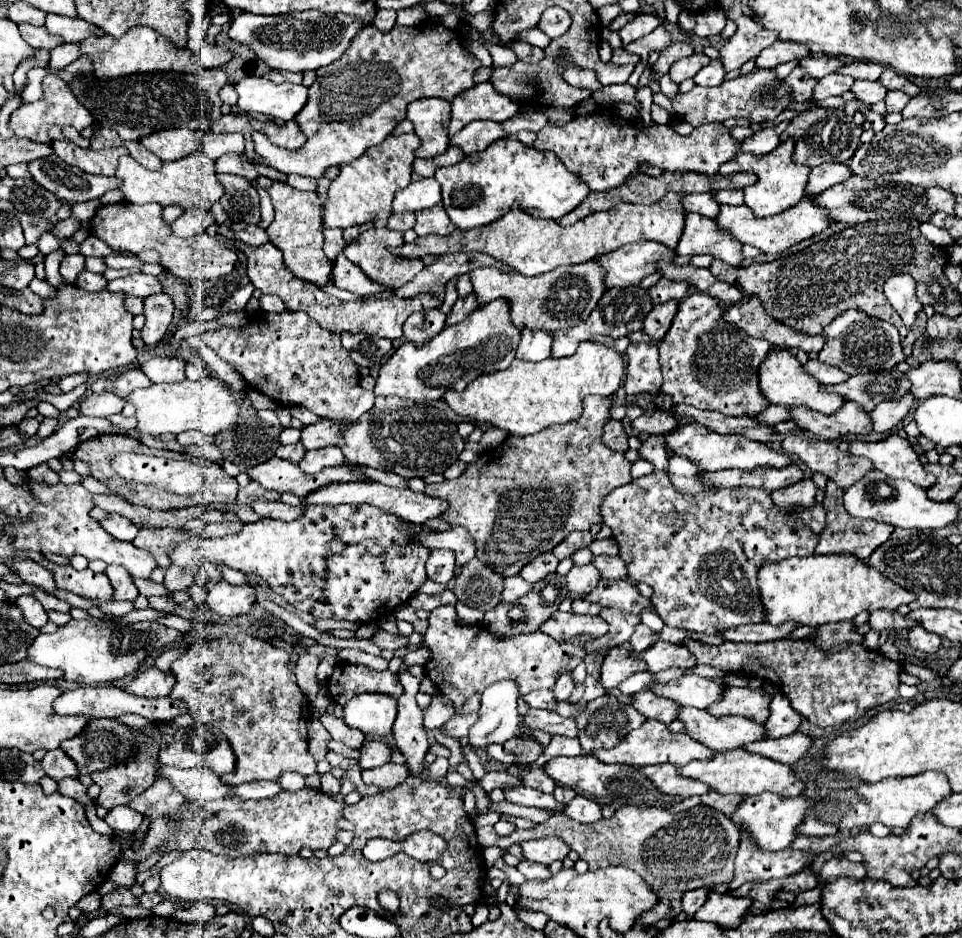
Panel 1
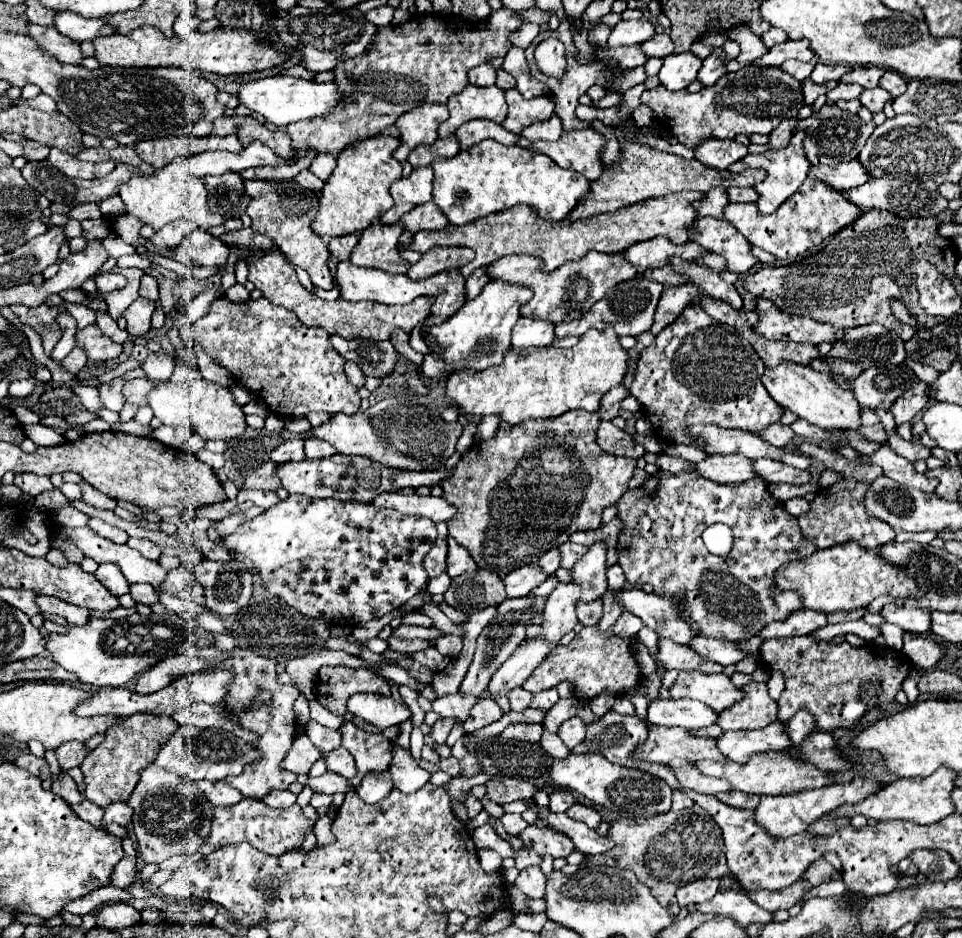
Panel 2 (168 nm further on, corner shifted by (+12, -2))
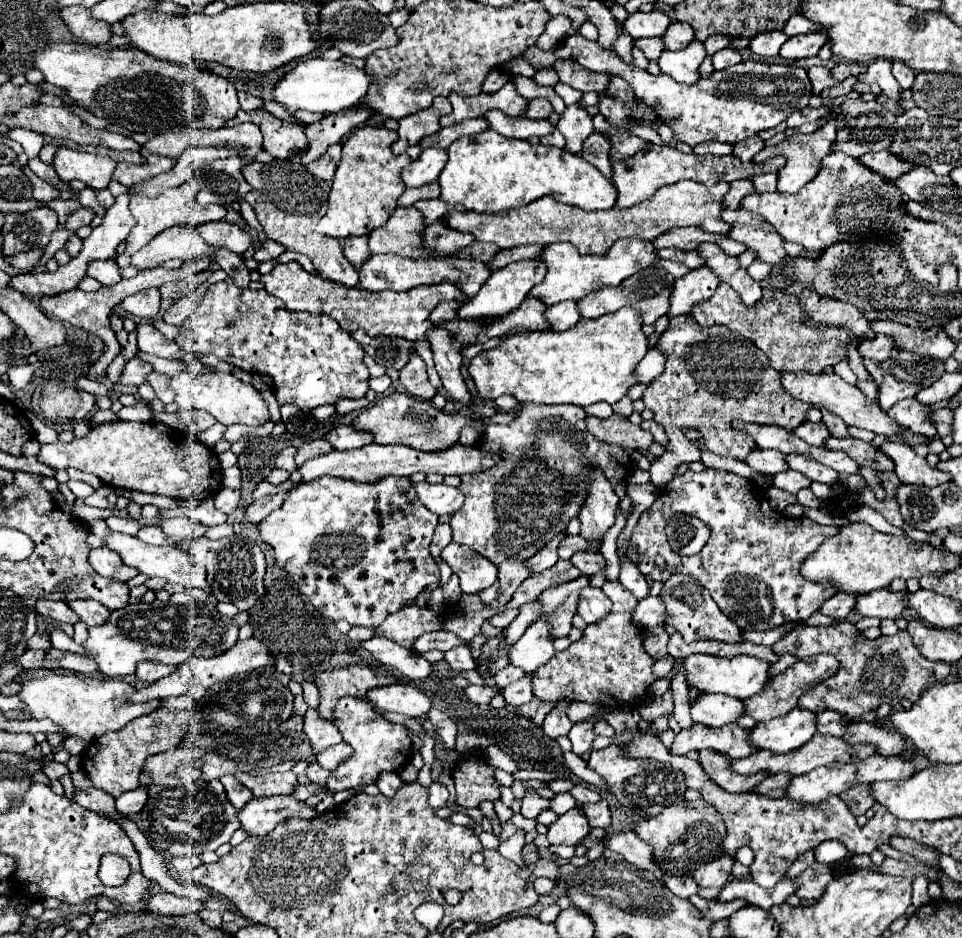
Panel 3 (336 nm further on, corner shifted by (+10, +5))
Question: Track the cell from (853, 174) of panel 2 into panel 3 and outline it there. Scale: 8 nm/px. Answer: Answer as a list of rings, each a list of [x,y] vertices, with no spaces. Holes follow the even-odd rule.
[[[888,151],[866,153],[860,157],[860,161],[886,179],[896,179],[896,177],[908,173],[908,169],[916,167],[916,165],[910,165],[910,161],[900,161],[900,157],[896,157],[894,153],[888,153]]]

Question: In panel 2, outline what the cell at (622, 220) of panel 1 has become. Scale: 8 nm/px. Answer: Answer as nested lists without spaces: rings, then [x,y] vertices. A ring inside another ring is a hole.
[[[674,192],[662,198],[650,198],[626,208],[618,208],[618,212],[602,212],[602,216],[592,216],[590,220],[562,220],[562,224],[538,218],[526,204],[516,204],[506,212],[486,216],[486,220],[476,220],[474,224],[464,224],[462,228],[450,224],[440,232],[416,232],[406,250],[428,252],[436,246],[472,248],[475,252],[474,260],[460,269],[465,278],[480,266],[512,254],[538,256],[542,260],[542,272],[552,272],[566,262],[578,262],[590,250],[618,254],[636,242],[656,236],[666,236],[674,244],[688,242],[688,228],[696,218],[696,212],[690,204],[702,196],[702,192]]]

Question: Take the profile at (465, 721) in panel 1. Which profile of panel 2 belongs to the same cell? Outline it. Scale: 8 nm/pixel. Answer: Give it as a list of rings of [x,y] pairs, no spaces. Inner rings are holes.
[[[480,698],[478,704],[476,704],[476,710],[472,710],[468,720],[464,720],[460,726],[464,728],[464,732],[470,734],[470,732],[474,732],[474,730],[478,730],[478,728],[482,728],[482,726],[486,726],[490,722],[500,720],[500,716],[502,716],[502,710],[494,700]]]

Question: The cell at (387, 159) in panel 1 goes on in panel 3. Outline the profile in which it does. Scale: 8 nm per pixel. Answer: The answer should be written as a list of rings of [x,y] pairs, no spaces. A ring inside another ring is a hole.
[[[358,127],[352,131],[348,141],[342,145],[342,159],[338,163],[332,191],[328,197],[326,215],[318,221],[316,231],[334,237],[358,237],[370,235],[374,229],[386,225],[388,217],[396,211],[396,201],[404,193],[404,183],[400,181],[400,173],[412,159],[404,155],[394,155],[390,145],[398,139],[396,131],[386,127]]]

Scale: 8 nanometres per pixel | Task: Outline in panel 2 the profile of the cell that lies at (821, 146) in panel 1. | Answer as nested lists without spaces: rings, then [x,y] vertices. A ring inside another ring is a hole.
[[[826,104],[818,112],[814,112],[810,118],[800,120],[796,130],[808,132],[804,146],[806,146],[806,158],[810,160],[812,166],[820,166],[820,164],[834,166],[840,162],[854,160],[860,154],[864,142],[868,140],[868,136],[874,130],[874,122],[864,124],[856,114],[848,114],[848,112],[842,112],[838,106]],[[810,130],[812,130],[812,134],[810,134]]]

